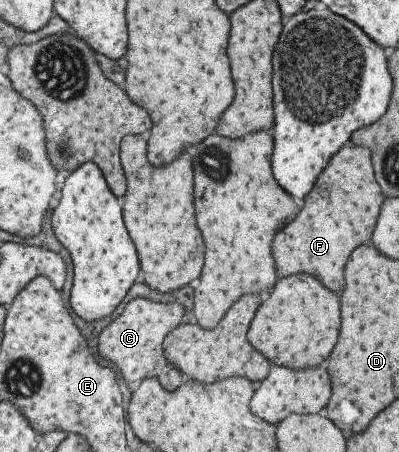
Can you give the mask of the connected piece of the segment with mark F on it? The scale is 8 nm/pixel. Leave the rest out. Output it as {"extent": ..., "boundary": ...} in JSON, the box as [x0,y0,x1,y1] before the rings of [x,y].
{"extent":[272,147,382,291],"boundary":[[[340,147],[340,151],[336,155],[330,157],[328,165],[320,171],[316,185],[310,189],[310,193],[304,197],[304,205],[300,209],[300,213],[286,223],[272,239],[272,257],[276,263],[276,277],[286,277],[286,275],[294,275],[294,273],[310,273],[312,277],[316,277],[324,287],[332,289],[332,291],[342,291],[342,269],[344,263],[350,255],[350,251],[356,245],[362,245],[368,241],[368,237],[372,235],[372,227],[376,221],[376,213],[378,207],[382,205],[382,192],[378,189],[376,179],[372,177],[372,167],[370,167],[370,151],[364,147]]]}

